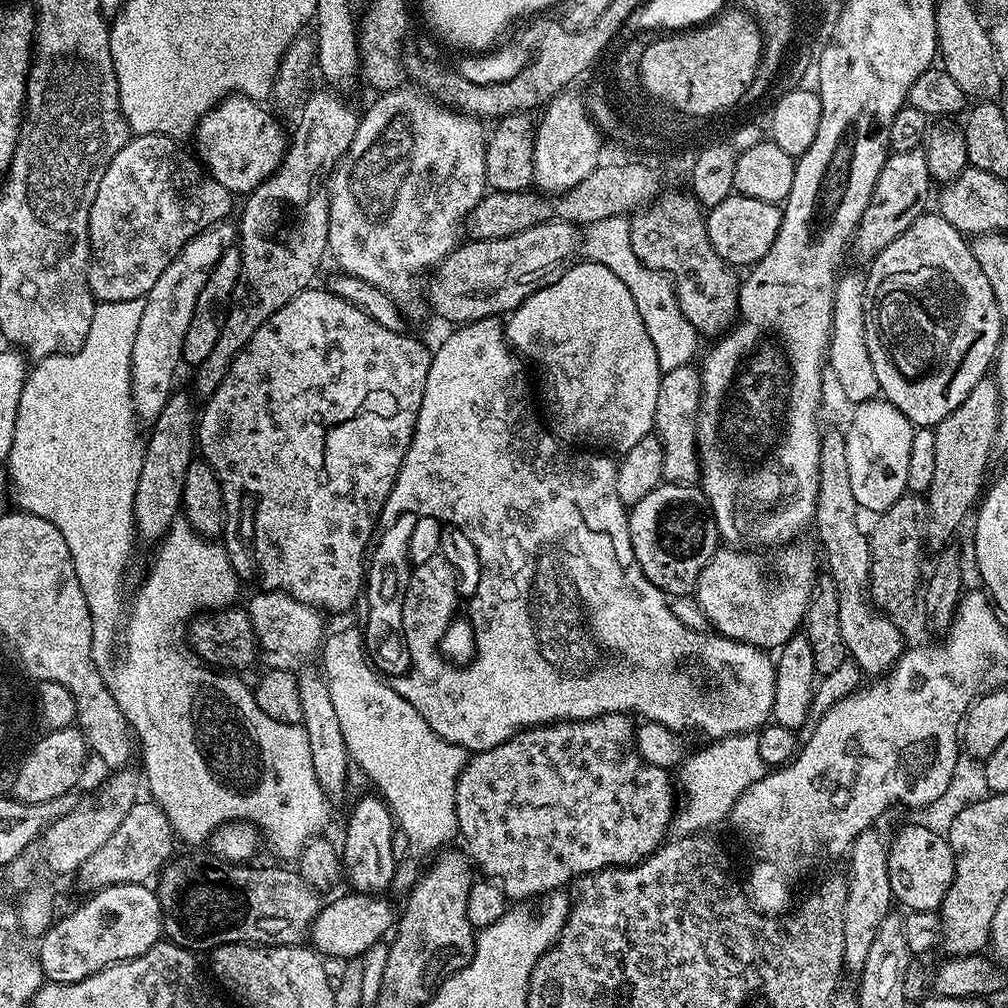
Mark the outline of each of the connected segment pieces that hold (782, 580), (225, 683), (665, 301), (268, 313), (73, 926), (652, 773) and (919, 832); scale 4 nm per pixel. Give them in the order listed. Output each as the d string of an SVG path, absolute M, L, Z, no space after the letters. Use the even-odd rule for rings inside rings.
M789 542L777 547L773 560L773 553L768 550L717 547L702 570L694 593L705 621L713 624L721 636L765 650L779 649L797 635L818 579L816 552L810 545L800 543Z
M143 299L132 301L106 301L97 303L92 310L92 321L89 333L86 334L84 345L77 352L66 352L58 356L47 356L35 361L24 380L24 388L21 391L21 400L18 402L17 418L14 422L13 446L6 459L8 466L7 475L10 477L10 492L14 497L14 504L21 512L28 512L38 518L46 518L66 538L66 546L70 546L72 565L78 574L78 582L84 591L84 597L88 603L88 609L92 615L92 661L96 670L102 674L114 702L118 702L118 710L128 720L128 726L132 729L138 748L144 751L144 772L148 775L148 788L152 791L151 799L163 812L170 822L172 831L181 841L188 844L200 844L211 841L212 833L224 827L225 824L243 822L259 828L265 845L272 847L276 856L281 856L281 861L295 861L302 850L312 840L321 835L320 832L328 824L329 797L322 790L322 786L316 781L314 762L310 756L310 742L303 727L295 724L283 724L266 714L256 701L256 693L251 687L248 688L239 680L239 675L225 674L223 671L213 671L205 664L190 644L189 628L197 613L204 614L209 610L219 610L231 605L236 596L236 591L242 587L242 581L236 575L234 566L230 562L228 553L219 543L200 536L191 528L187 520L178 518L159 541L156 557L152 560L152 569L144 580L144 585L136 592L132 605L128 608L128 617L124 620L124 592L120 587L124 584L124 571L128 568L128 559L132 556L132 540L137 539L136 523L134 522L134 494L138 490L138 474L142 474L142 458L144 457L144 444L142 432L136 429L138 417L136 407L132 404L132 347L134 346L134 334L138 334L138 322L142 322ZM121 644L124 653L116 664L116 647Z
M629 217L602 218L587 225L582 232L582 252L583 255L584 252L588 255L585 257L591 263L606 266L610 274L622 278L626 290L630 290L634 306L638 306L638 314L642 314L646 334L650 334L650 342L654 342L654 354L658 354L661 373L678 370L678 366L691 365L692 355L696 352L696 340L698 341L696 327L682 314L671 280L664 273L646 267L638 254L634 254L634 246L630 242Z
M325 90L326 92L316 92L307 97L303 101L302 107L299 109L300 121L296 124L296 129L291 129L290 143L287 145L284 153L284 158L280 163L273 176L267 176L263 182L260 183L256 189L247 193L244 204L244 209L240 212L240 220L238 219L238 247L240 250L240 273L238 274L238 282L234 286L234 294L232 295L232 302L228 306L228 313L226 314L226 322L222 322L222 334L218 334L218 342L214 342L214 350L210 350L210 358L206 358L206 362L202 362L196 369L196 392L195 395L201 398L207 398L214 394L214 390L222 382L222 378L226 378L226 374L230 370L230 366L234 362L234 358L244 349L250 342L250 338L254 338L254 330L258 330L258 326L262 326L262 322L266 322L275 312L282 310L282 306L286 306L286 302L290 302L297 296L298 293L303 292L305 288L313 283L312 280L316 276L316 271L320 268L320 263L323 262L324 256L326 260L326 253L328 252L328 185L326 183L326 173L331 174L335 172L337 164L341 158L344 157L344 151L350 146L350 142L354 142L354 134L356 127L360 125L360 116L355 112L350 105L347 104L343 95L337 94L332 90Z
M115 884L91 893L85 900L88 900L85 904L78 905L73 912L68 912L61 920L59 917L51 923L47 932L39 937L38 955L45 981L54 984L78 982L90 974L98 974L98 970L108 968L112 964L138 958L146 954L150 946L161 943L164 919L156 893L148 884Z
M608 712L604 716L595 716L592 720L558 720L554 724L529 726L490 750L469 755L468 763L460 771L456 783L456 813L460 827L458 836L461 841L464 839L463 847L471 863L479 871L481 868L484 871L481 873L487 879L493 880L509 901L526 902L528 898L543 898L552 891L563 889L569 881L581 874L598 872L601 868L638 864L645 856L651 856L661 844L665 843L674 815L674 800L672 804L674 780L673 777L672 780L668 777L671 776L669 769L647 764L634 751L632 720L631 715L623 712Z
M908 824L888 844L888 869L890 890L897 905L905 904L905 909L914 912L934 912L946 898L946 890L950 890L950 882L954 878L956 869L956 859L947 839L941 833L939 836L934 829L927 828L924 824Z

